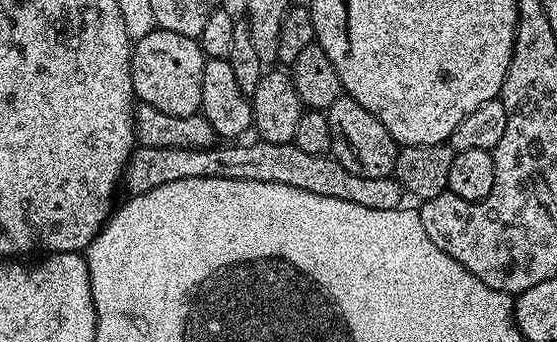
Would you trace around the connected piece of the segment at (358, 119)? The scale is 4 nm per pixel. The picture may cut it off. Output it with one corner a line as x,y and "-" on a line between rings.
343,95
331,103
327,116
331,127
331,155
339,164
347,167
351,175
387,177
392,174
398,143
387,131
387,127
383,127
383,123
379,123
379,119
367,111
367,107
359,107
355,99

